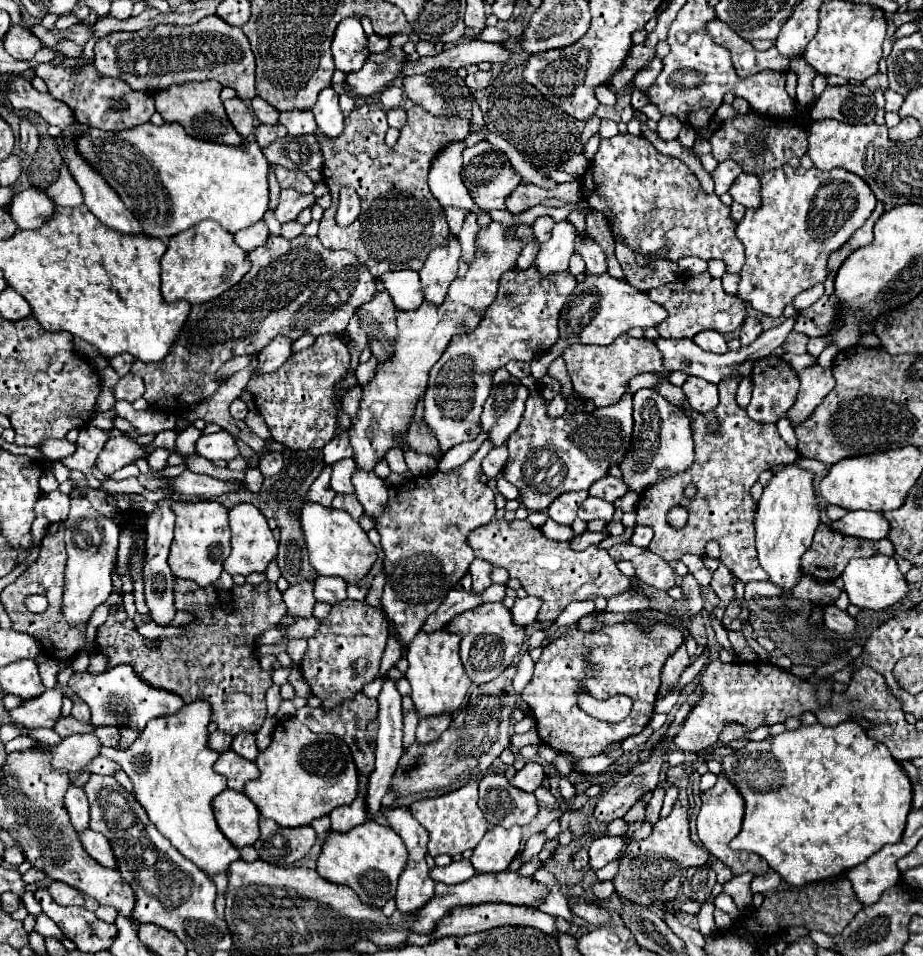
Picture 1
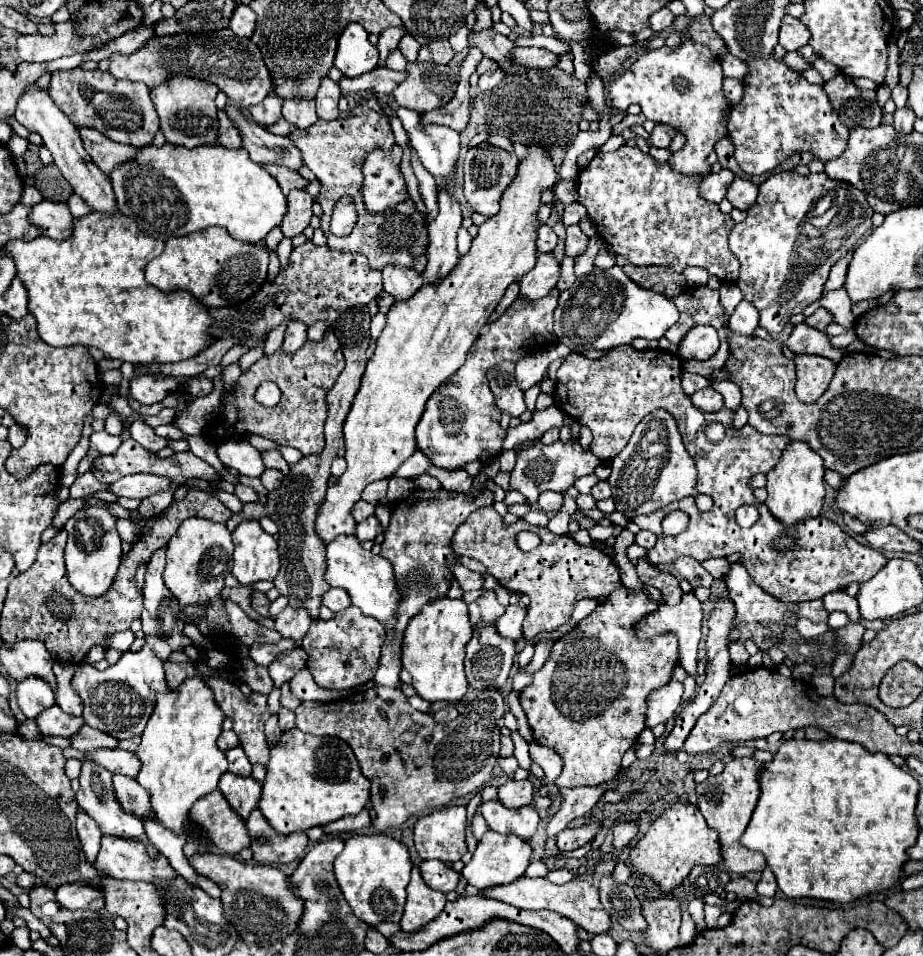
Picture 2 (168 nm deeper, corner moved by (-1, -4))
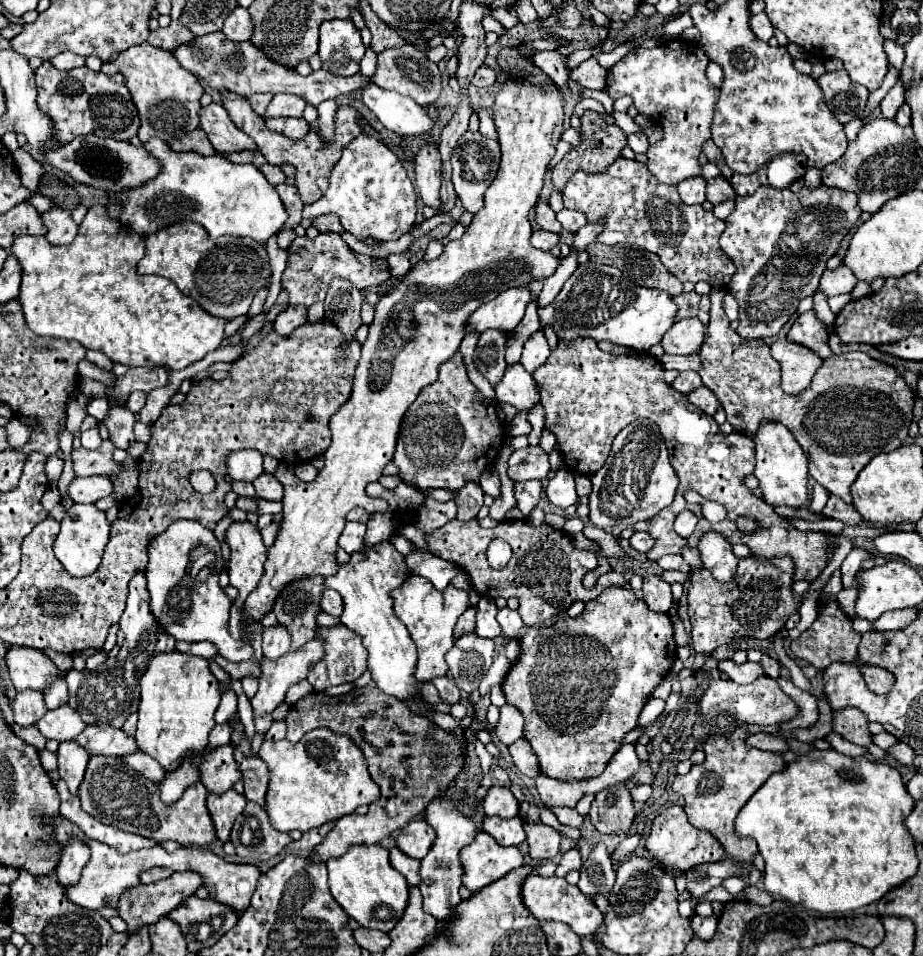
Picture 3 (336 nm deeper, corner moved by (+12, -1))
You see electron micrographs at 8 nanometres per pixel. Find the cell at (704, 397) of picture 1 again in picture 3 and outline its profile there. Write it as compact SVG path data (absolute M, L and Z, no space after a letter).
M700 386L700 388L696 388L694 392L690 392L690 394L688 394L688 400L690 400L694 406L698 406L704 414L708 414L708 416L714 416L716 410L720 408L718 398L714 398L714 394L710 394L710 390L706 390L706 386Z

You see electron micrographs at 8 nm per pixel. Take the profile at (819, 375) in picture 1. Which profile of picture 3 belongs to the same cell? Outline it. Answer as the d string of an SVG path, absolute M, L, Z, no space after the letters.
M780 338L772 344L772 356L782 366L782 390L788 394L802 392L822 366L822 358L818 358L818 354L786 338Z

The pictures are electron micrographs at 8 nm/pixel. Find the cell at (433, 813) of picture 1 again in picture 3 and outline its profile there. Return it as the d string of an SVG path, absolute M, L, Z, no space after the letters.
M412 820L400 830L396 838L396 846L406 856L422 860L428 854L432 840L434 840L434 830L430 830L430 826L426 826L426 822L422 820Z

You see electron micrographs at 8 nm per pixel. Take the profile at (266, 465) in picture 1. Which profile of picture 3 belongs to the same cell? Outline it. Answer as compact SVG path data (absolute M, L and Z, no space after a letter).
M262 474L262 478L256 478L254 482L256 488L256 496L262 500L274 500L280 502L282 500L282 484L272 476L272 474Z

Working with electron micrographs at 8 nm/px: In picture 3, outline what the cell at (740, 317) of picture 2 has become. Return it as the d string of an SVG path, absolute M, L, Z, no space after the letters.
M726 294L722 308L724 308L724 312L726 312L726 316L728 316L730 320L736 320L736 318L738 318L738 302L734 300L734 296Z

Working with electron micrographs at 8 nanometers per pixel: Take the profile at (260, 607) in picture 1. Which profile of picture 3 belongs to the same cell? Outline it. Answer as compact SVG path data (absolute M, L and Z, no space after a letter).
M246 740L240 742L240 746L234 746L234 756L240 772L244 774L244 796L246 800L252 800L260 806L264 806L266 800L266 790L268 790L268 780L270 772L266 762L260 758L244 758L244 752L250 750L250 744Z

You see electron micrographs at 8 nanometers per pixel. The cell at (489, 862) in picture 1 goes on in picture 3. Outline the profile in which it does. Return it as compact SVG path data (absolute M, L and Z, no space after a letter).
M478 832L476 840L462 848L462 864L466 864L464 886L472 892L500 880L510 870L522 866L522 854L518 848L500 846L486 832Z

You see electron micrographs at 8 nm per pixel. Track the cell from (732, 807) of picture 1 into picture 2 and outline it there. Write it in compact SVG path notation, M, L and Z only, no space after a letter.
M751 757L743 759L731 759L723 773L717 777L709 777L705 783L697 785L697 807L703 813L707 825L719 833L719 843L721 843L721 857L725 863L725 869L733 875L745 875L749 871L763 871L765 869L765 857L757 851L745 849L739 839L749 823L749 817L755 809L757 797L759 797L759 769L761 763L753 761Z

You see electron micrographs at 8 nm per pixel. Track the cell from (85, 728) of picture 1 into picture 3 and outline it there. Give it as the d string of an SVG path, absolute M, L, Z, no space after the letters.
M88 726L76 742L84 746L90 754L134 754L138 752L138 744L134 736L128 736L120 728L112 726Z

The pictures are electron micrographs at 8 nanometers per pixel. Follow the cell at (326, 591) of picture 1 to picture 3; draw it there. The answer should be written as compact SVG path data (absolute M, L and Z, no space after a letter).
M326 590L320 606L324 612L328 612L332 616L340 616L342 614L342 596L336 590Z

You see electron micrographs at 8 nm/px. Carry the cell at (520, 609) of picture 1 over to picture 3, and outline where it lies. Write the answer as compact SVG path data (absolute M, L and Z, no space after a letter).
M480 598L478 602L478 612L476 612L476 634L482 638L496 638L500 636L500 624L496 622L496 604L494 600L488 598Z

